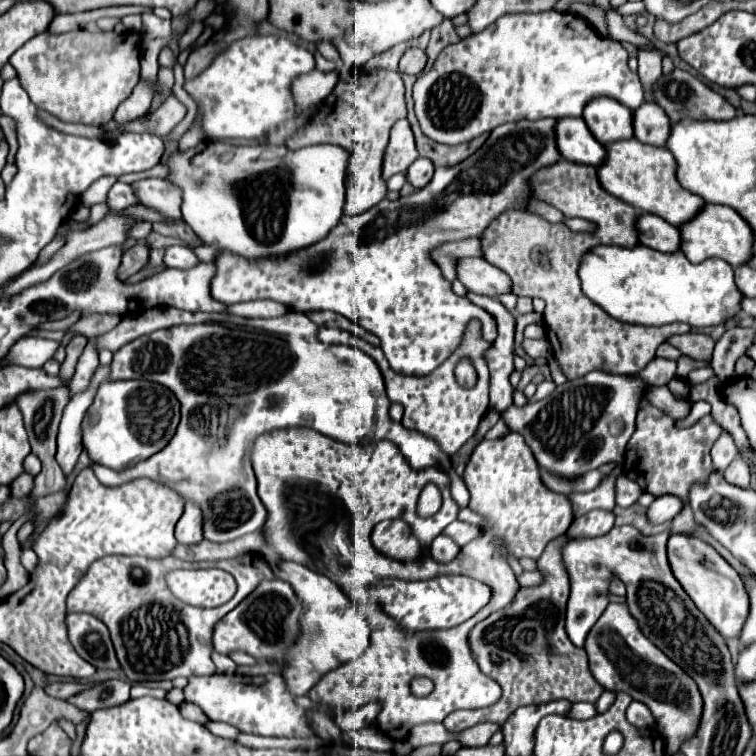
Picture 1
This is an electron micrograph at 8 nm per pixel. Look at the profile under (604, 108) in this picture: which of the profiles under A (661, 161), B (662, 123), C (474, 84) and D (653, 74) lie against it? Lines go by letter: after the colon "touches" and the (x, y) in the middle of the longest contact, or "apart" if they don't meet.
A: touches (618, 140)
B: touches (632, 124)
C: touches (606, 96)
D: apart

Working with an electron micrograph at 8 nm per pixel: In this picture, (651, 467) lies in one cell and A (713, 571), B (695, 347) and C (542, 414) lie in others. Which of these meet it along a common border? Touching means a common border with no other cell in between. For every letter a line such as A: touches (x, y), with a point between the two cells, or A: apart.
A: touches (683, 534)
B: apart
C: touches (634, 429)

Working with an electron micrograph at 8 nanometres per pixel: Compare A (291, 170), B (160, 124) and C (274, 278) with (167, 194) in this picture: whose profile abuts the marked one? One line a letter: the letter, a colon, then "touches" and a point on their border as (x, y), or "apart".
A: touches (181, 196)
B: apart
C: apart

